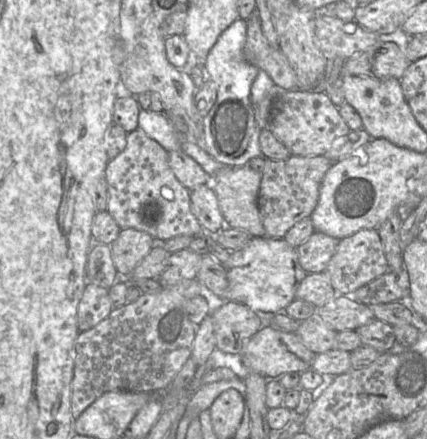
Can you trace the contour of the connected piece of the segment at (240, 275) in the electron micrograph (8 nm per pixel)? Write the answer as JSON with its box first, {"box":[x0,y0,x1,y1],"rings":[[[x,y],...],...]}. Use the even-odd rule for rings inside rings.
{"box":[221,237,306,313],"rings":[[[252,237],[241,249],[231,251],[230,258],[222,263],[227,269],[228,287],[221,294],[223,301],[235,301],[249,307],[256,313],[284,313],[285,308],[293,302],[301,279],[306,275],[300,267],[296,248],[283,238]]]}

